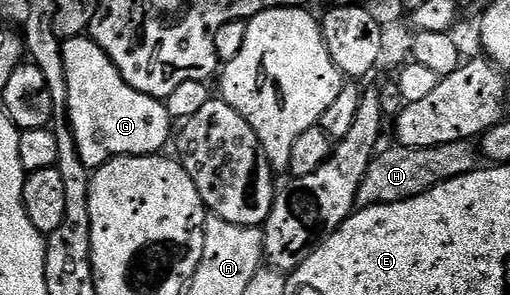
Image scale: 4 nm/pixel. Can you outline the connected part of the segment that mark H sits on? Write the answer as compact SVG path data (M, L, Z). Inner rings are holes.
M470 141L444 143L427 149L409 149L395 144L388 151L378 153L371 161L358 192L358 209L367 209L373 205L387 205L397 201L407 201L427 193L432 187L448 179L468 175L479 168L480 153L473 149ZM479 157L479 161L478 161Z

